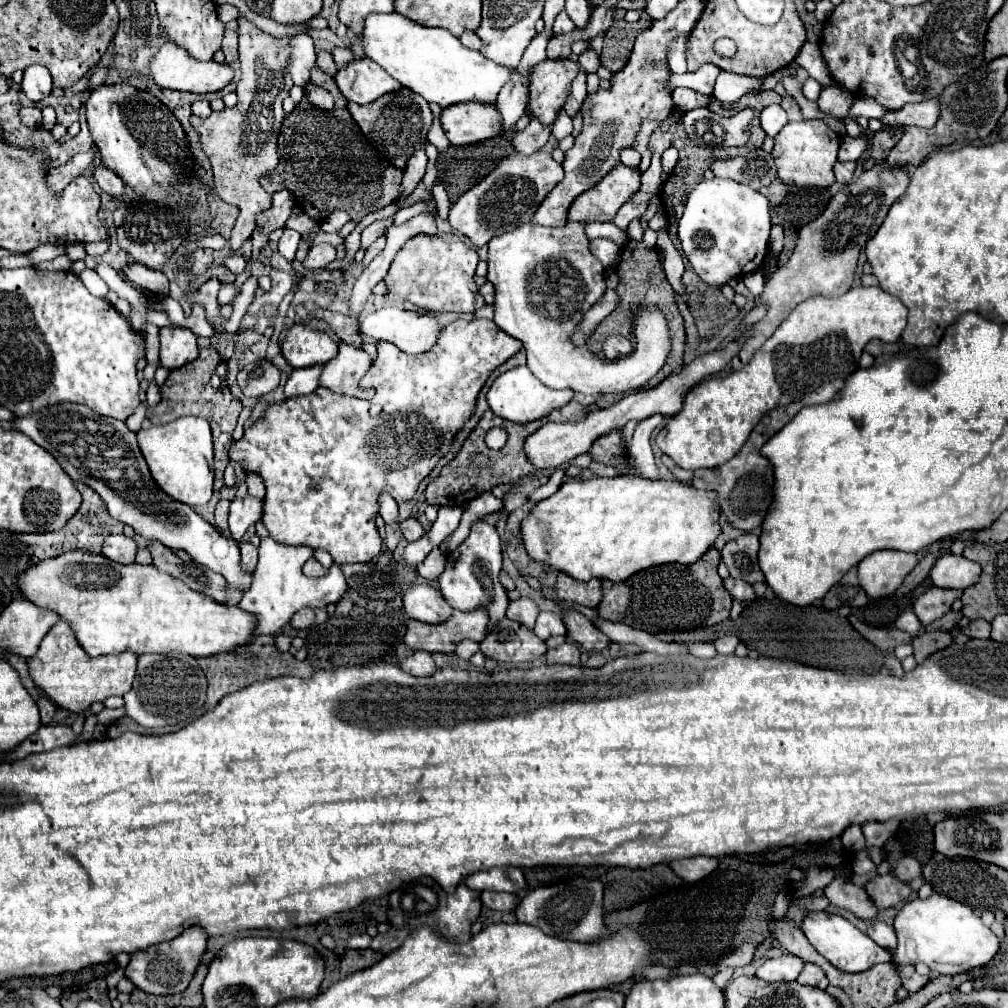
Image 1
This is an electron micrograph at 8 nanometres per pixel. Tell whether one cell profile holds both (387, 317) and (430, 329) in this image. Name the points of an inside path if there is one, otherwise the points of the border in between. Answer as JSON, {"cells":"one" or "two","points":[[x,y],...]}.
{"cells":"one","points":[[406,329]]}

